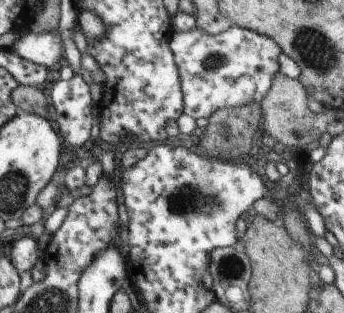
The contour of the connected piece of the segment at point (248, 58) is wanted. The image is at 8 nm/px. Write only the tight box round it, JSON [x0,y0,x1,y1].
[171,24,282,119]

